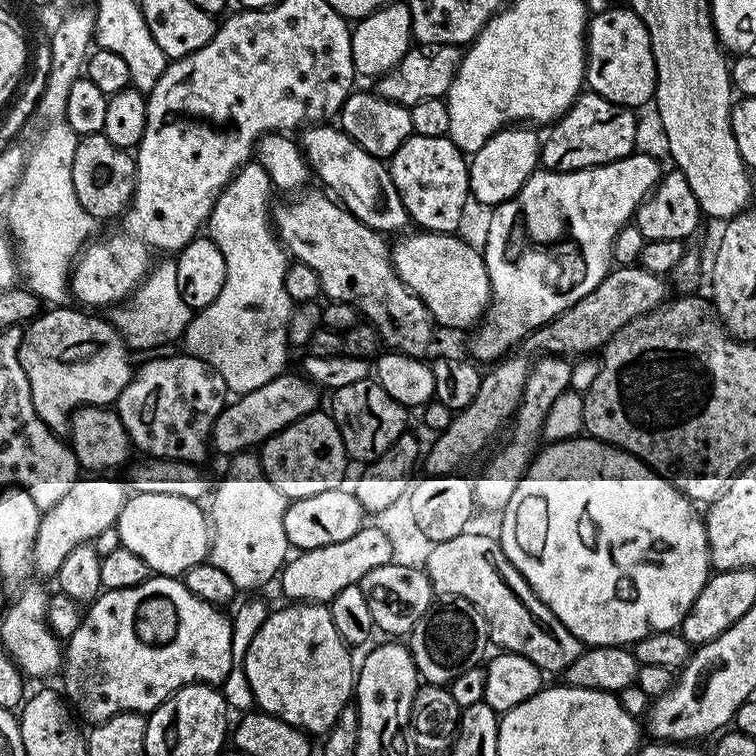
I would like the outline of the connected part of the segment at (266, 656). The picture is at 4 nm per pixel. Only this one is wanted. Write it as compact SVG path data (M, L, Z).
M292 602L287 605L289 608L280 608L269 611L266 622L260 624L259 630L254 634L254 638L250 642L250 646L246 650L246 654L242 658L244 669L246 670L246 682L250 682L250 690L252 691L252 699L255 707L261 712L265 712L268 716L278 718L282 722L290 722L290 726L301 728L309 734L326 734L334 726L334 722L338 718L338 714L342 714L342 710L349 707L350 701L354 696L354 660L352 664L352 656L349 645L338 634L338 630L332 621L331 607L325 606L320 602Z

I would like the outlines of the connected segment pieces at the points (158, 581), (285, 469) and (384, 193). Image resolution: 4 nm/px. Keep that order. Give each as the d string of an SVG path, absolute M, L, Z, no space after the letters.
M159 574L149 575L147 580L143 580L138 586L130 586L126 590L114 590L109 588L101 591L100 595L87 605L83 613L78 630L66 641L66 651L62 656L62 673L64 672L63 695L67 703L74 709L75 715L81 721L89 720L89 725L95 726L114 718L120 712L139 712L147 714L153 712L166 698L170 698L187 684L211 684L213 686L223 685L224 679L230 674L234 663L232 654L232 622L227 615L223 616L221 609L213 604L208 604L202 598L193 594L183 579L174 576L162 576Z
M315 410L293 424L273 434L263 442L258 452L264 475L289 501L306 498L310 494L322 494L331 488L339 488L345 482L344 467L350 457L344 450L342 434L327 411Z
M332 124L309 125L301 134L300 151L315 179L317 176L325 184L323 187L343 204L346 211L354 214L358 222L381 234L400 234L409 227L408 211L398 194L398 186L394 186L391 167L383 159L367 153L358 142Z

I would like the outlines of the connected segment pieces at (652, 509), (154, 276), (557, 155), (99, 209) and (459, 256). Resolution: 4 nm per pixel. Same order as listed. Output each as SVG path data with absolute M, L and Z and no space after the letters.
M577 438L574 440L561 440L547 445L549 448L537 451L533 461L528 466L528 471L514 486L514 494L510 494L510 502L506 502L500 520L498 539L506 558L526 578L526 582L534 590L534 594L556 615L558 622L579 638L581 645L610 646L619 644L631 646L637 640L646 638L655 632L671 632L679 629L681 622L686 618L690 606L698 598L704 583L710 575L710 545L706 538L704 517L698 511L697 505L688 497L683 496L669 480L652 471L629 452L613 448L611 444L601 444L599 440L591 438Z
M172 258L161 260L164 261L149 274L148 281L131 293L133 296L132 301L131 296L127 301L128 308L116 306L111 309L110 323L120 331L129 349L160 348L171 340L179 341L187 330L190 309L186 306L186 302L182 302L182 294L178 290L176 261Z
M581 91L568 111L547 129L548 137L544 136L540 145L540 164L549 172L573 172L631 156L637 147L636 116L633 109L610 102L594 91Z
M103 134L95 136L81 136L77 139L74 150L74 166L72 167L74 178L74 194L78 194L78 202L92 216L93 221L112 220L121 215L124 209L132 202L132 193L136 191L136 161L131 151L114 146L110 138Z
M412 231L401 235L397 239L401 240L397 244L393 243L390 248L392 265L398 278L402 278L405 286L418 298L422 298L441 329L471 329L479 325L492 298L490 278L481 249L471 248L466 241L459 240L456 234Z

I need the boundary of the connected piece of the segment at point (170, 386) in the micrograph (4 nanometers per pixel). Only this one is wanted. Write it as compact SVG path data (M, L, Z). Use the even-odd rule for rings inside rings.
M197 355L160 356L157 360L148 360L135 369L131 382L122 390L114 405L116 413L122 418L128 436L133 445L152 458L184 460L187 464L199 465L200 459L210 452L212 427L226 405L226 389L222 374L211 367L207 359Z

